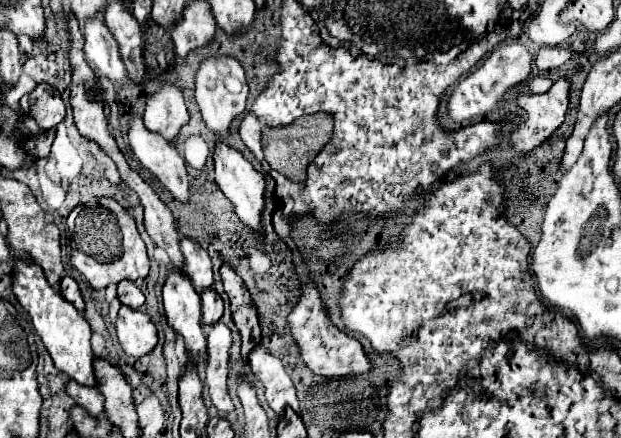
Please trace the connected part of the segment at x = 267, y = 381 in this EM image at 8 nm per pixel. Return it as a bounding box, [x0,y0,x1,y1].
[249,346,299,418]

